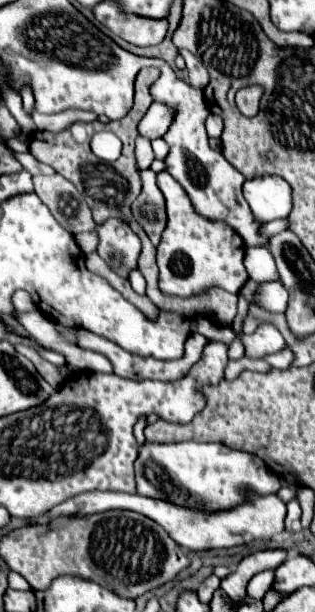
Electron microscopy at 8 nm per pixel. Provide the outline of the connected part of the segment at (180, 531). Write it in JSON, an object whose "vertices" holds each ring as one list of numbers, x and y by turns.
{"vertices":[[91,491,75,495,55,507,51,511,45,511,43,515,31,519,31,523,47,523,47,519,55,519,55,515,93,515,103,513,109,509,129,509,137,511,141,515,147,515,155,523,159,523,175,543,179,543,187,551,209,551,209,549,229,549,237,545,251,543,253,539,265,539,269,541,273,535,285,531,285,503,277,495,267,497,253,497,251,503,243,503,239,507,233,507,231,511,219,511,217,513,205,513,205,511,193,511,185,507,175,507,167,501,149,499,141,495,129,495,129,493,103,493,103,491]]}

